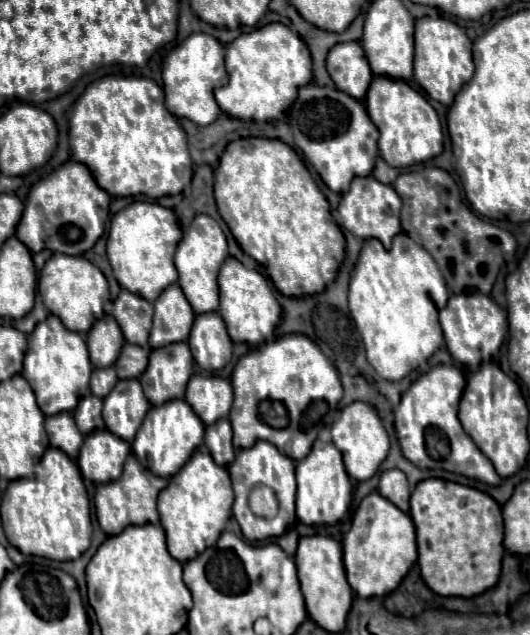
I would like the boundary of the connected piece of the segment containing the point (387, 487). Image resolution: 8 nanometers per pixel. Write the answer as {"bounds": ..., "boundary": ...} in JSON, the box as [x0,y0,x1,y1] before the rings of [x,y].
{"bounds":[379,469,411,513],"boundary":[[[389,469],[389,471],[383,471],[381,473],[379,493],[385,499],[389,499],[391,503],[395,503],[401,511],[405,511],[405,513],[409,511],[409,495],[411,495],[411,489],[409,489],[407,477],[399,469]]]}

